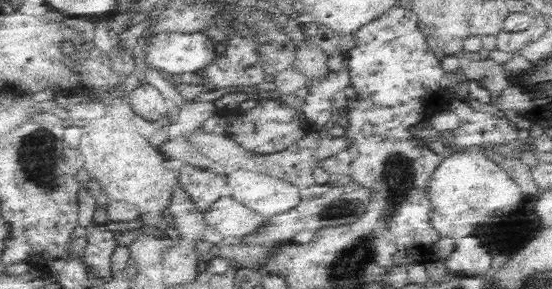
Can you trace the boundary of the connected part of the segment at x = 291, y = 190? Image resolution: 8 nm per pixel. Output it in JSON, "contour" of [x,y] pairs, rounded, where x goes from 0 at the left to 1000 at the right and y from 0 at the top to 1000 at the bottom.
{"contour":[[[426,588],[415,609],[420,682],[455,716],[473,747],[513,740],[534,720],[549,685],[549,657],[520,626],[498,623],[480,602],[458,602],[447,588]]]}

